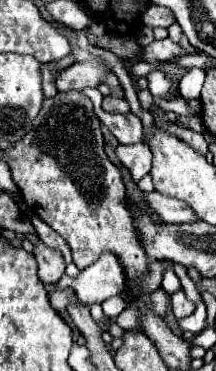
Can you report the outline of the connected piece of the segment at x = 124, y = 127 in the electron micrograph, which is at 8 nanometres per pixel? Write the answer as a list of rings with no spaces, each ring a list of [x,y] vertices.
[[[87,87],[83,92],[92,101],[94,113],[110,129],[110,133],[118,139],[118,143],[140,143],[142,123],[134,113],[107,113],[102,109],[101,99],[99,98],[103,98],[103,95],[97,88]]]

